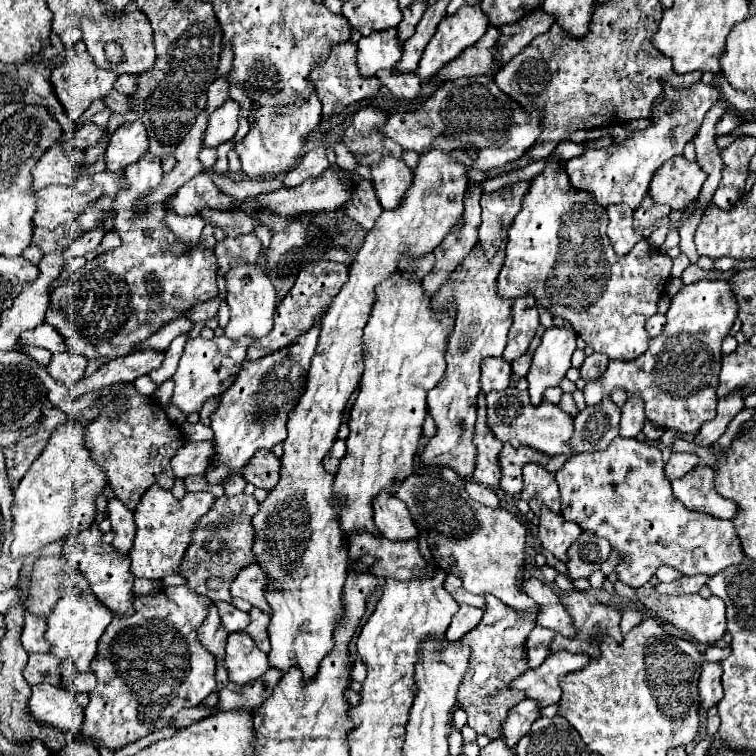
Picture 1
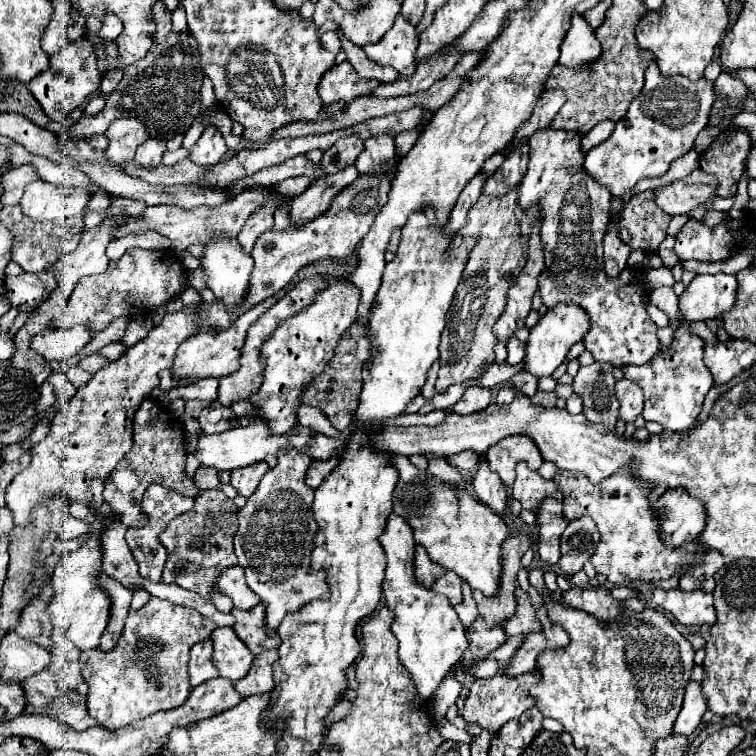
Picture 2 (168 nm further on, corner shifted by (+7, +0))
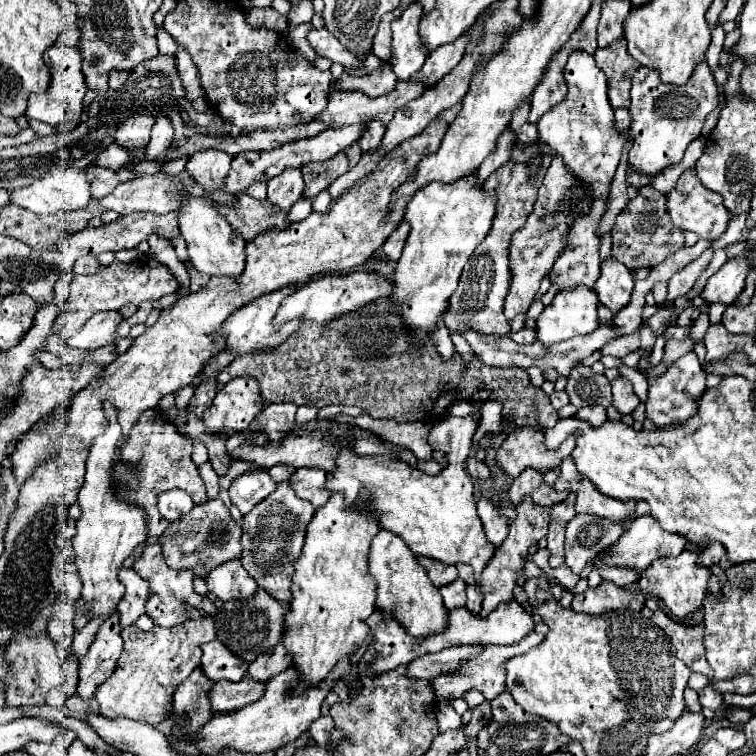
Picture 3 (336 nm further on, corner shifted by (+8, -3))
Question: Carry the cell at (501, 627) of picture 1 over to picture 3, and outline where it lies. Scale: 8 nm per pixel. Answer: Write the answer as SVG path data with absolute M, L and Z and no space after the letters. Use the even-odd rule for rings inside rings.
M526 497L520 505L516 505L516 513L518 517L510 523L510 533L508 537L504 539L504 543L496 549L494 557L490 559L488 567L482 571L480 575L480 591L484 595L484 601L482 601L482 611L480 615L488 615L498 603L504 603L504 601L510 601L512 599L512 589L516 585L516 579L518 579L518 573L520 569L524 567L526 563L526 557L530 553L530 547L534 543L538 543L546 533L548 533L548 521L550 521L550 515L546 511L546 507L540 507L536 503L532 503L530 497Z

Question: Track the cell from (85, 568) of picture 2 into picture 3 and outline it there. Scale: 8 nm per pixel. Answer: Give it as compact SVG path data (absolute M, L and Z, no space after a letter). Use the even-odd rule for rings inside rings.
M104 403L104 411L108 415L108 429L100 437L94 439L90 447L90 455L86 461L86 479L78 493L78 505L82 509L80 519L76 521L76 535L72 539L74 563L78 567L78 575L82 581L80 597L88 603L88 611L92 611L92 619L100 615L110 615L124 595L124 585L118 581L118 569L124 559L134 551L134 547L146 541L146 511L128 505L116 499L110 491L110 483L114 477L114 465L122 461L120 447L128 437L122 435L120 425L116 421L116 409L112 403Z

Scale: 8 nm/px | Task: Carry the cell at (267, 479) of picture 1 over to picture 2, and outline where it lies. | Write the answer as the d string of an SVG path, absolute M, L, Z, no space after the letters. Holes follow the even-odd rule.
M257 462L257 464L251 464L251 466L245 466L245 468L237 468L231 472L231 486L237 490L239 496L243 498L249 498L257 486L259 486L259 480L267 474L269 466L265 462Z

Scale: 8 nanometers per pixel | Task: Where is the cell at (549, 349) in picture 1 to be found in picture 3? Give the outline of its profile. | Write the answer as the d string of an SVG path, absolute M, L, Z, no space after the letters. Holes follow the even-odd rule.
M572 287L572 289L562 289L556 293L554 301L544 307L542 315L536 321L536 339L540 343L544 343L544 347L550 347L554 343L566 341L570 337L576 335L588 335L592 331L596 331L596 327L600 327L598 323L598 315L596 315L596 307L598 307L598 297L594 291L590 291L588 287Z

